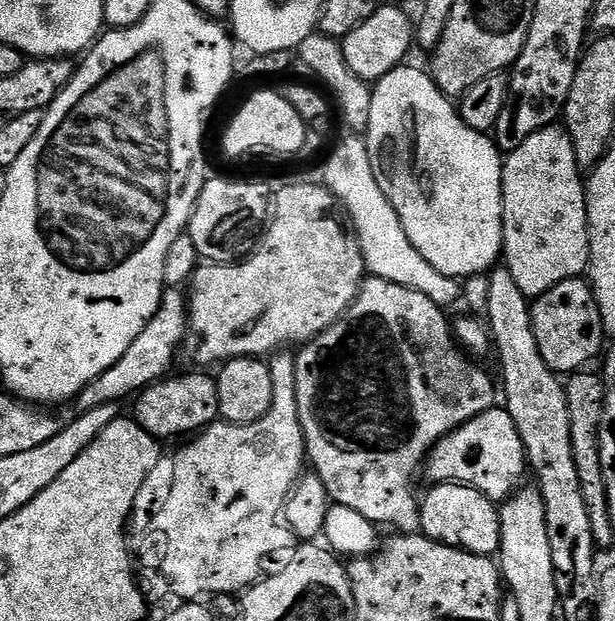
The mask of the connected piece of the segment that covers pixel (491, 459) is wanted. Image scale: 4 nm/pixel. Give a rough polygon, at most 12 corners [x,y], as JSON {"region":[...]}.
{"region":[[495,405],[443,437],[424,475],[505,501],[528,475]]}

